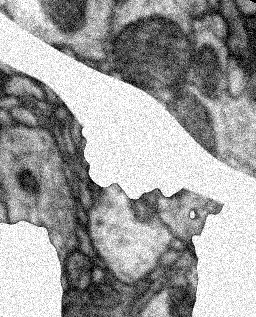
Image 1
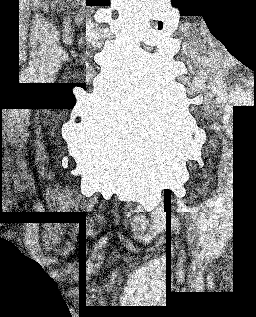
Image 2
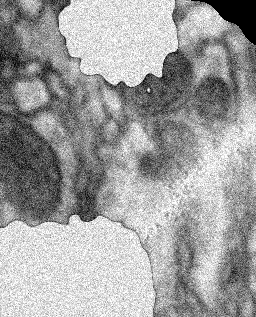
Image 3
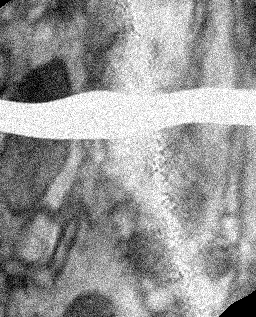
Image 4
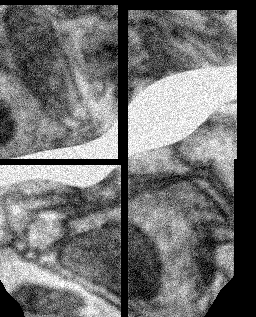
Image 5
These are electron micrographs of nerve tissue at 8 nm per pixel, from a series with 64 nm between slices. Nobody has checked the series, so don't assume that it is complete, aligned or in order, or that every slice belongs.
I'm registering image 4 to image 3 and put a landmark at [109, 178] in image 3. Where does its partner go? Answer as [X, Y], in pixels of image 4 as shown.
[111, 146]

